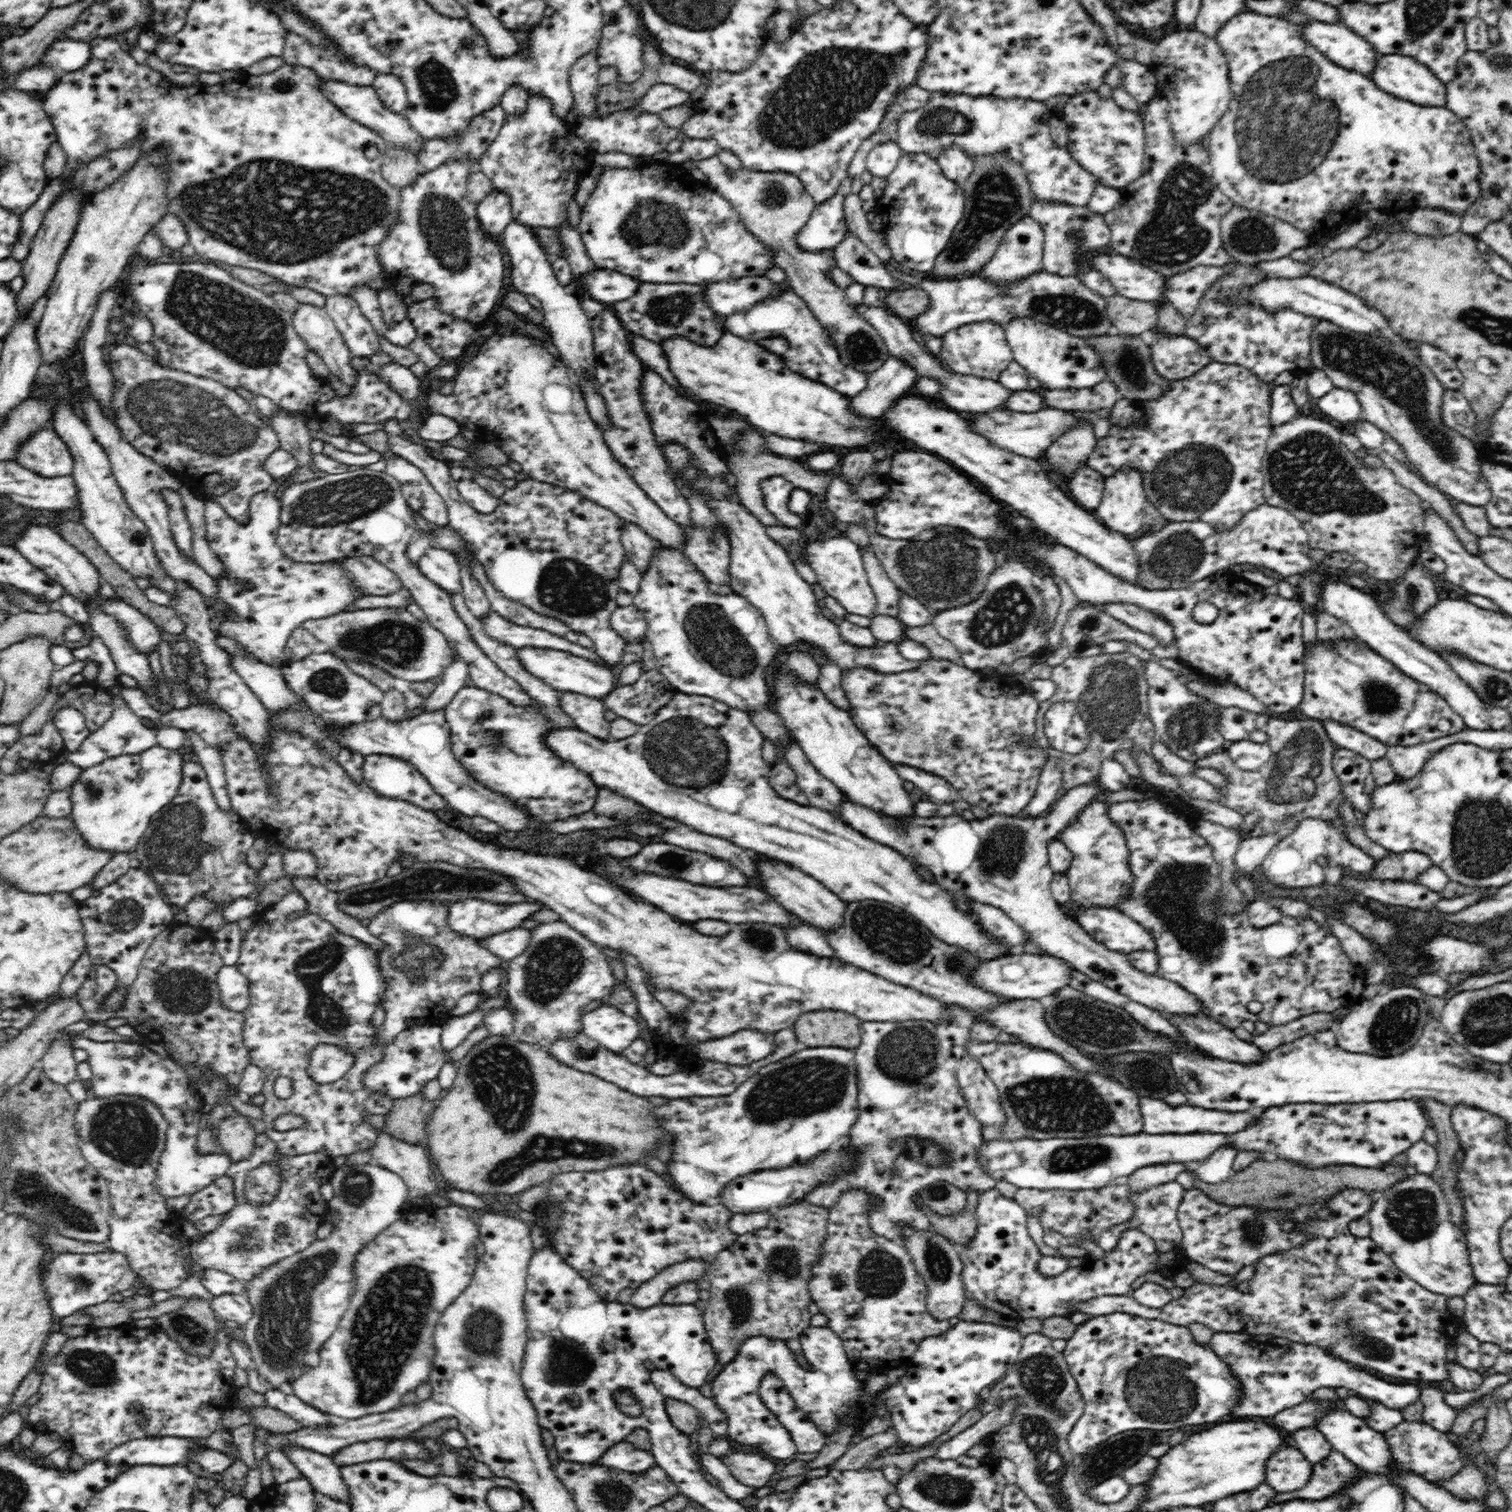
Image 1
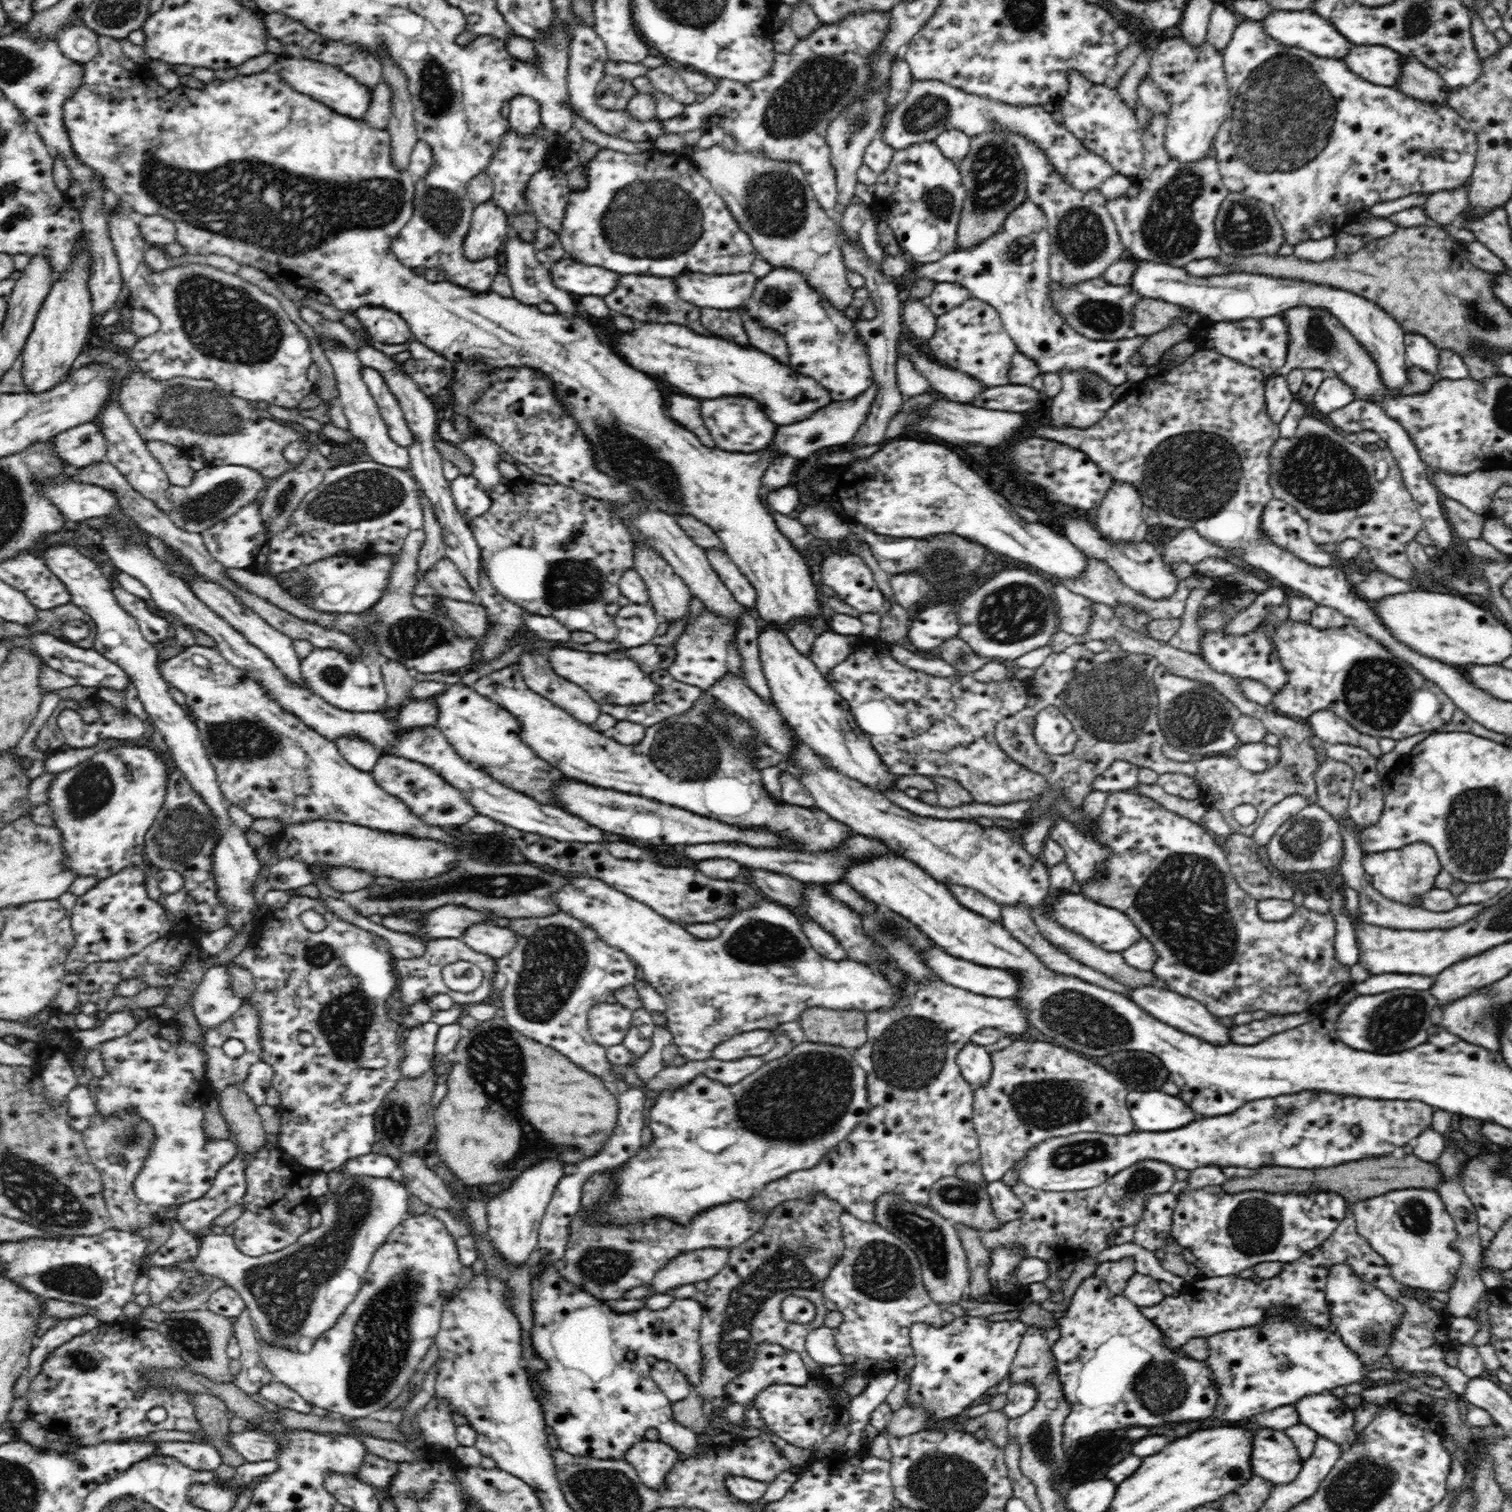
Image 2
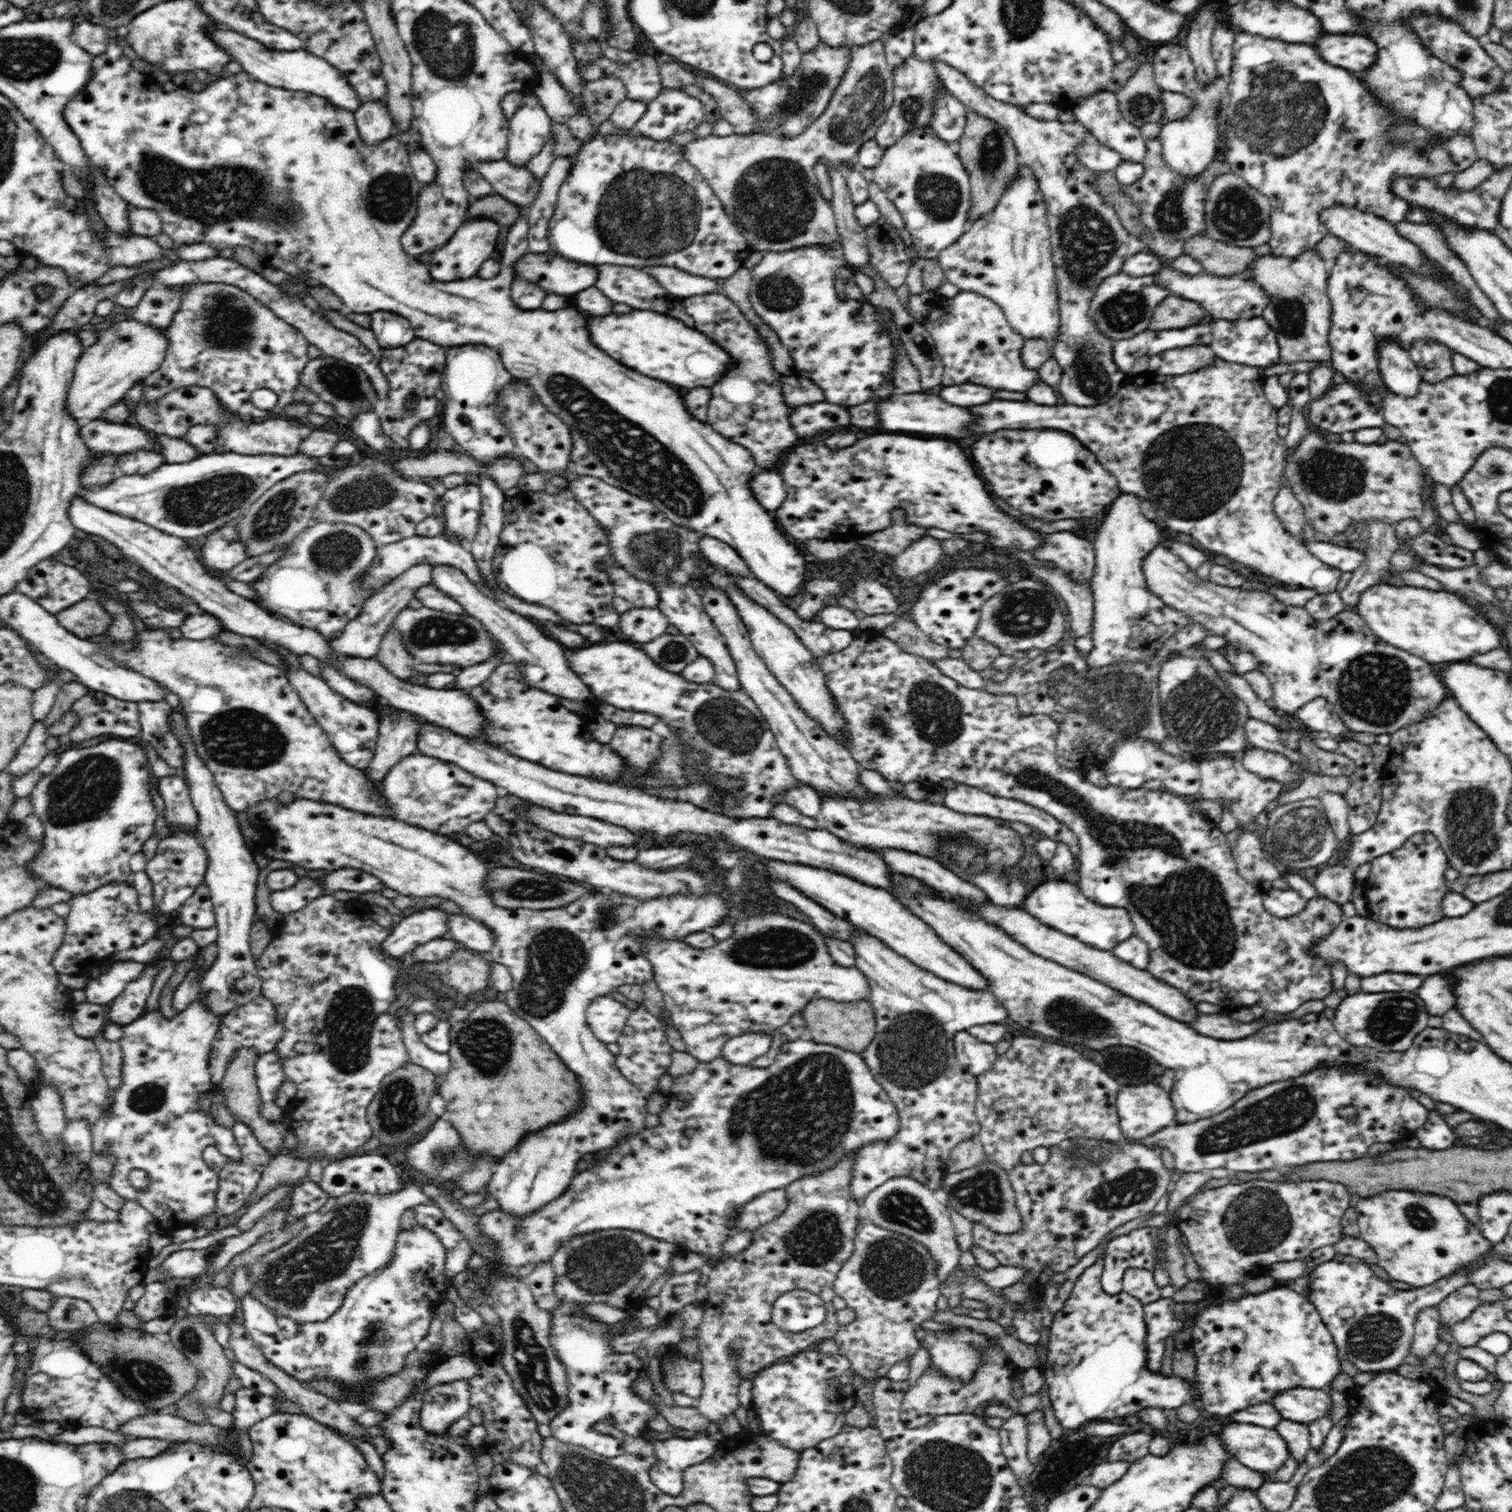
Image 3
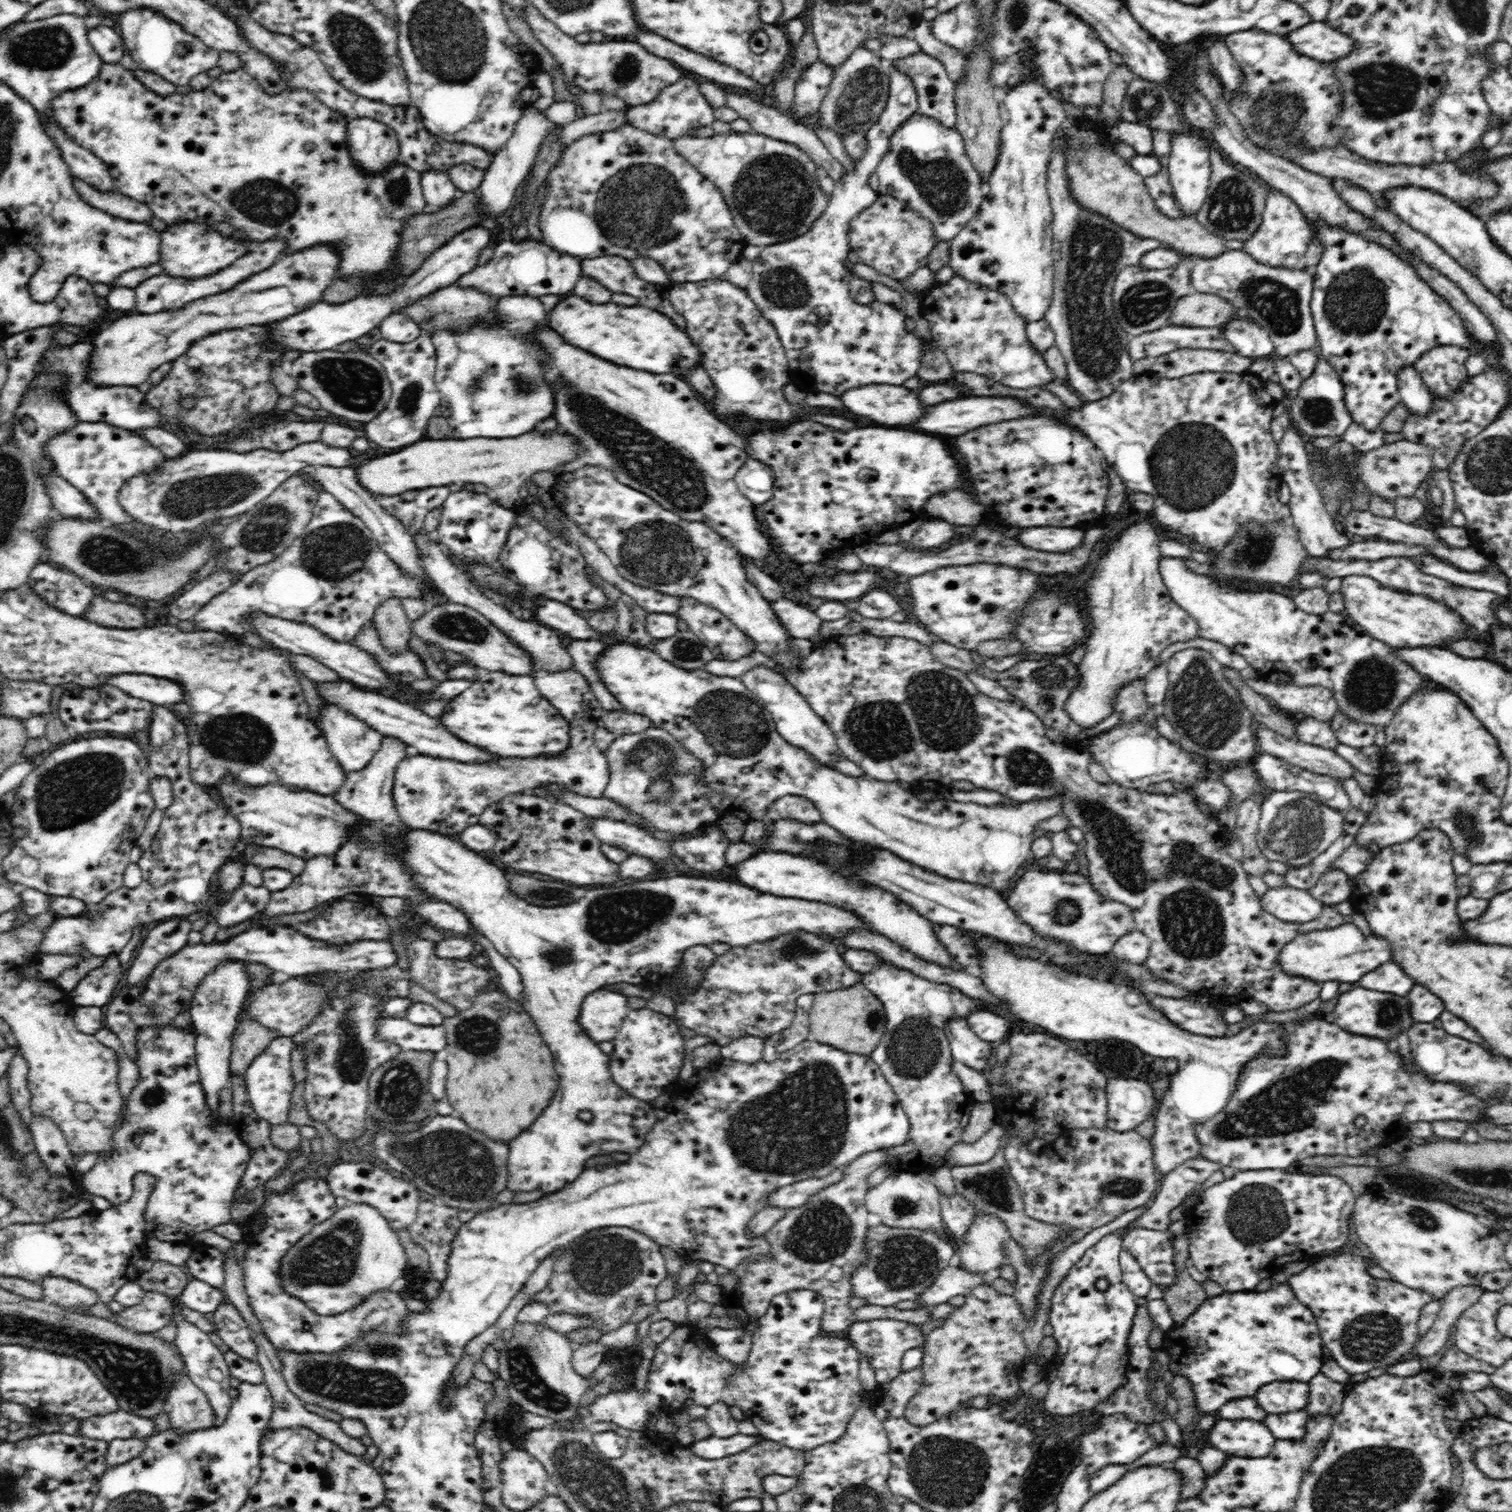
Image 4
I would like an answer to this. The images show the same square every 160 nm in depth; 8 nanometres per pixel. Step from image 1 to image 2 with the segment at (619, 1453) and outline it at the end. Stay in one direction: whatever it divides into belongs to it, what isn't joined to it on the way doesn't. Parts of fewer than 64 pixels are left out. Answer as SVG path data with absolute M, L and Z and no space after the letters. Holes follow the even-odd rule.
M643 1440L632 1446L623 1455L630 1463L642 1482L648 1488L664 1490L664 1477L673 1471L675 1462L680 1462L679 1454L664 1442Z

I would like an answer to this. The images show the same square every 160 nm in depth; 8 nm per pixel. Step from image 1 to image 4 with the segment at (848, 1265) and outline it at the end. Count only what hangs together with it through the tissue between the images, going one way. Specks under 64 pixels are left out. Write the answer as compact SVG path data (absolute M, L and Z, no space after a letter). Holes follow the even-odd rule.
M882 1223L869 1227L864 1251L864 1260L850 1272L850 1296L862 1298L864 1304L884 1307L895 1307L903 1300L918 1300L940 1271L956 1258L947 1238L916 1229L890 1228ZM890 1318L853 1322L842 1335L858 1351L860 1358L870 1364L878 1384L891 1382L901 1374L900 1364L904 1353L911 1348L921 1347L924 1342L917 1324Z

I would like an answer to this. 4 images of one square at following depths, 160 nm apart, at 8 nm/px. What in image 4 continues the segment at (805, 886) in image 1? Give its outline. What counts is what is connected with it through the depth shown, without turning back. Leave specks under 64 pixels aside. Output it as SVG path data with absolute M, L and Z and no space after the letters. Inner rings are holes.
M887 961L864 974L862 984L877 999L882 1000L882 1005L884 1005L886 1033L880 1038L879 1044L872 1050L870 1057L880 1067L884 1078L894 1089L894 1093L908 1117L908 1123L910 1123L908 1140L904 1144L880 1150L884 1153L884 1165L890 1165L896 1172L931 1174L945 1166L947 1152L960 1141L960 1136L968 1124L970 1113L978 1104L951 1069L954 1060L944 1028L952 1019L966 1019L974 1011L987 1010L990 1002L970 998L957 988L932 982Z

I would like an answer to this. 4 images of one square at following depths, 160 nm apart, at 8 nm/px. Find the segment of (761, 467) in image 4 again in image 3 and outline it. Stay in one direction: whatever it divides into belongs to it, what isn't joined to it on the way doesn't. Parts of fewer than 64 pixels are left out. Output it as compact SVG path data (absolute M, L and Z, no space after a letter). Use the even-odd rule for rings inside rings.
M758 468L750 487L756 495L756 500L770 512L778 510L788 497L788 489L778 471L766 471Z

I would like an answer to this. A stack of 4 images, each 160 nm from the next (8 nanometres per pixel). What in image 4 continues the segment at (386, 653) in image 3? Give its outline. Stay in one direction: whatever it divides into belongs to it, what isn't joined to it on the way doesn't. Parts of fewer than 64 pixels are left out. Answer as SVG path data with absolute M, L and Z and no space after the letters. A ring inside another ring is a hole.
M397 598L385 600L376 609L372 620L380 637L380 645L392 655L399 655L408 649L411 640L410 622L402 608L402 599Z

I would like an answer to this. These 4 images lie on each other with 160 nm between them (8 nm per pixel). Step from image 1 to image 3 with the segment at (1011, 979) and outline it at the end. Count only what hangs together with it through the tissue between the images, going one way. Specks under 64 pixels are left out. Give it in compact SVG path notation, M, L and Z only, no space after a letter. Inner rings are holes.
M774 860L768 862L766 876L774 880L778 878L788 880L800 893L812 898L813 902L824 906L836 917L843 918L854 927L882 940L892 950L928 973L933 973L936 977L948 982L954 980L954 984L960 984L972 990L989 990L988 979L974 969L961 954L944 943L926 922L914 917L914 914L907 910L899 900L893 898L888 890L864 884L848 875L834 874L834 871L818 870L812 866L800 866L800 864L788 864L788 862L774 862Z

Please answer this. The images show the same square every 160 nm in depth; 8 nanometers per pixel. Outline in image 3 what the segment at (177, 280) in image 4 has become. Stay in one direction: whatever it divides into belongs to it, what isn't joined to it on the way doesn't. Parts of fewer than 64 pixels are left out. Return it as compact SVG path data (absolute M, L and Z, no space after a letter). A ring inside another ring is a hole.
M184 285L175 287L154 286L149 288L142 297L142 300L132 309L132 318L138 323L142 323L152 329L164 329L171 320L172 314L176 312L176 308L180 306L180 293L178 288L184 288Z

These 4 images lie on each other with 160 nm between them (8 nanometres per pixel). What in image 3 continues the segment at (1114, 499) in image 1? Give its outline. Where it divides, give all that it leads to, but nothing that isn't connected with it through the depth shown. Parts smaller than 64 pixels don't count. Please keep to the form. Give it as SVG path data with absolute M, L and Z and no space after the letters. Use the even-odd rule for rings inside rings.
M1122 493L1105 509L1104 518L1092 543L1096 550L1096 568L1091 578L1094 593L1094 622L1090 634L1094 648L1087 654L1087 663L1094 668L1124 660L1144 660L1158 652L1166 639L1172 638L1190 618L1165 605L1150 593L1142 575L1142 560L1160 540L1159 524L1148 520L1141 511L1140 499Z

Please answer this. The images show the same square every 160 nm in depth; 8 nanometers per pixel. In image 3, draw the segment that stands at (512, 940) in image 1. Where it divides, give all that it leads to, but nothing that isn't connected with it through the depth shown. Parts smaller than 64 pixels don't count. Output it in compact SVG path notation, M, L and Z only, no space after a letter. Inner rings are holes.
M450 914L450 932L448 937L463 948L487 955L496 942L494 931L467 915Z

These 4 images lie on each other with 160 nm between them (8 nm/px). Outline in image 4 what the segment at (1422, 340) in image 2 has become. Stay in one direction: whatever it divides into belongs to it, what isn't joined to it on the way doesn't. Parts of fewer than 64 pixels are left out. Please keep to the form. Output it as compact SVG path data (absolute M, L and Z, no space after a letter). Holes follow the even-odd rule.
M1437 346L1424 352L1413 367L1433 395L1450 398L1469 376L1464 362L1470 355L1470 351L1458 346Z

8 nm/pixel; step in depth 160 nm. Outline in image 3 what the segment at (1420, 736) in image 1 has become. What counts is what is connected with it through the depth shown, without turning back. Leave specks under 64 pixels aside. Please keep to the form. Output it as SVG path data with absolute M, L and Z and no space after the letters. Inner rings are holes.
M1159 544L1142 560L1141 568L1146 589L1165 605L1190 616L1190 620L1209 630L1210 635L1224 636L1236 648L1251 652L1261 662L1259 670L1272 683L1272 700L1280 713L1296 714L1306 703L1324 698L1332 704L1350 731L1376 736L1394 734L1408 725L1425 721L1435 715L1440 704L1450 699L1436 666L1380 640L1357 612L1344 610L1330 620L1318 621L1305 608L1280 603L1272 593L1203 581L1177 555Z

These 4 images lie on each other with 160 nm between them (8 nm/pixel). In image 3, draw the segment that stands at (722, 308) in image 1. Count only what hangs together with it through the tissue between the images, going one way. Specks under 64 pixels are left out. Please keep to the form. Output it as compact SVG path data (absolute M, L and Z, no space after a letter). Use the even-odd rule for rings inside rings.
M655 266L643 270L656 278L669 294L681 299L720 293L724 282L724 279L696 276L676 267Z

